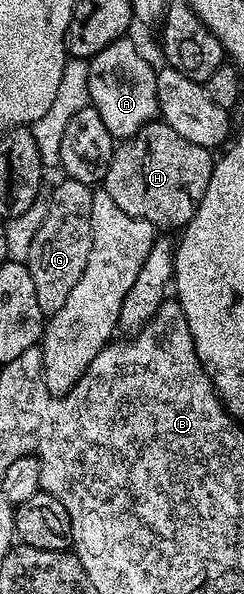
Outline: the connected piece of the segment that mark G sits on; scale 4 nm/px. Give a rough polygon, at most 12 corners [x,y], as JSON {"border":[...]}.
{"border":[[67,177],[27,260],[38,309],[58,313],[92,244],[93,188]]}

